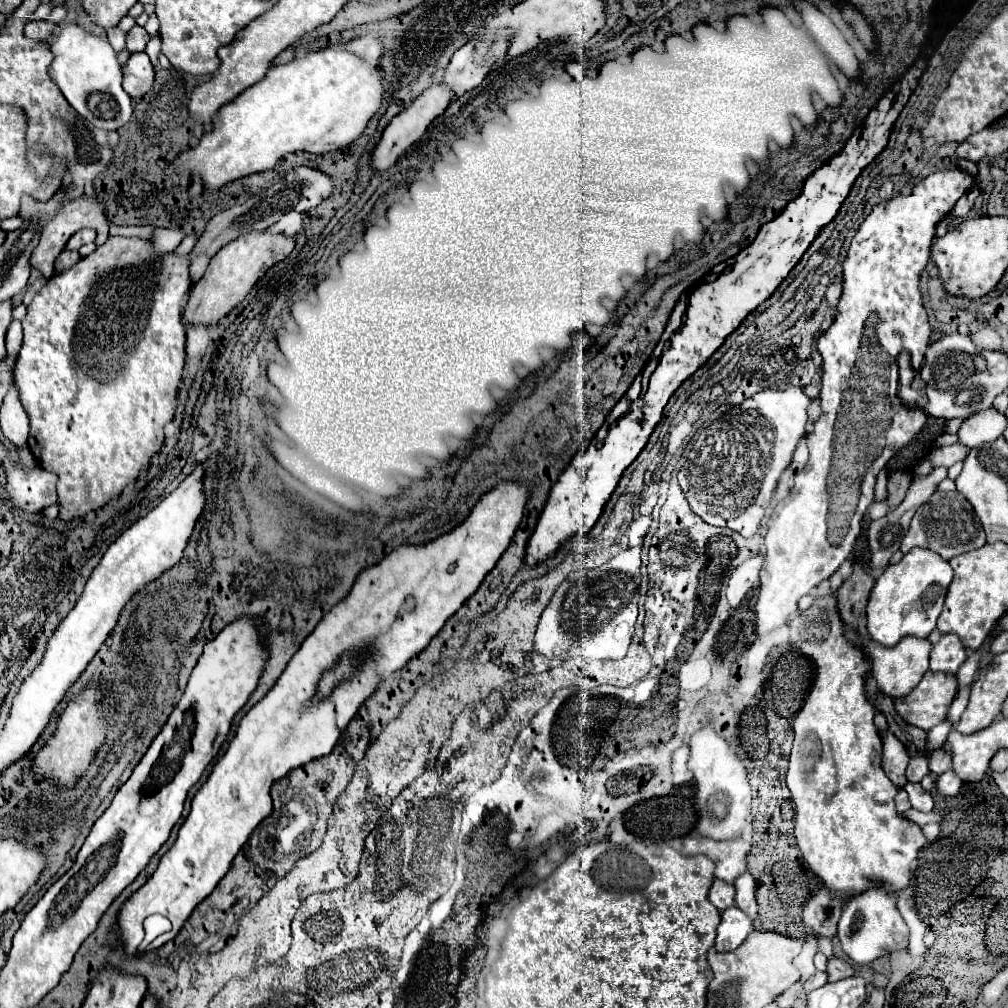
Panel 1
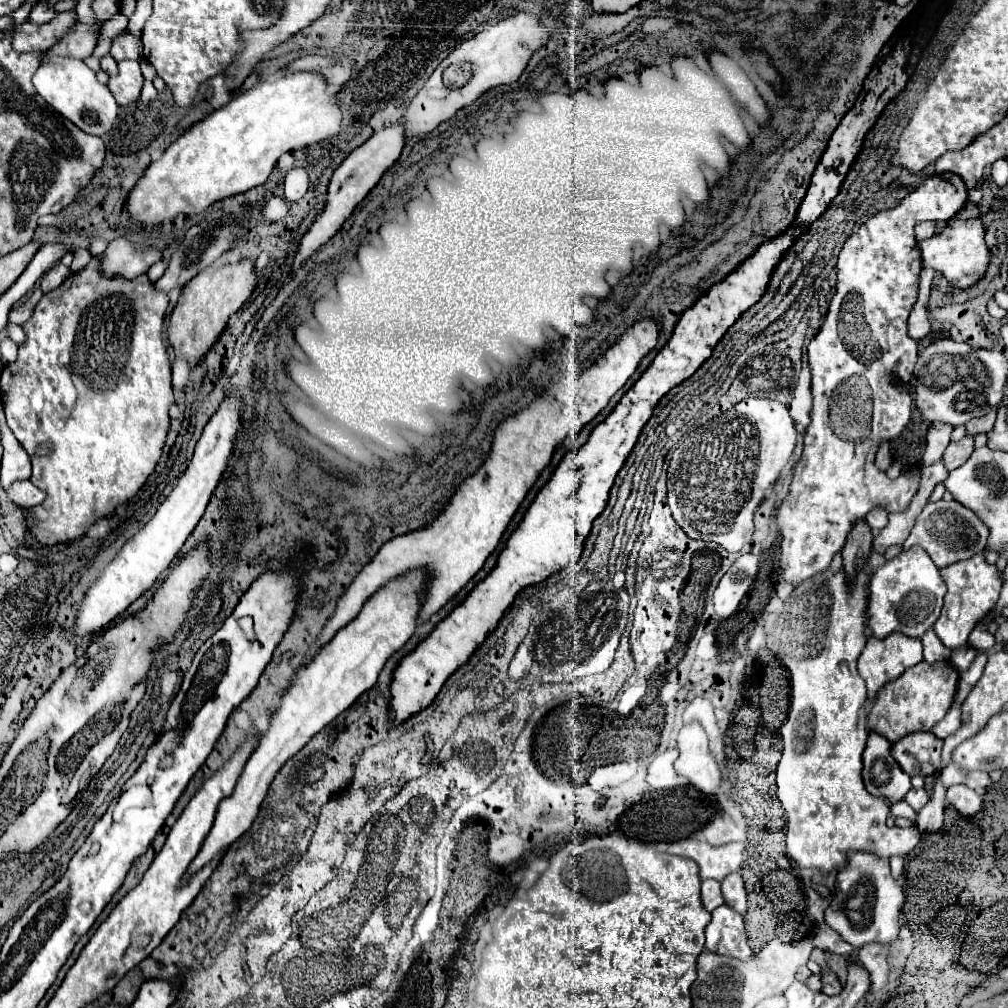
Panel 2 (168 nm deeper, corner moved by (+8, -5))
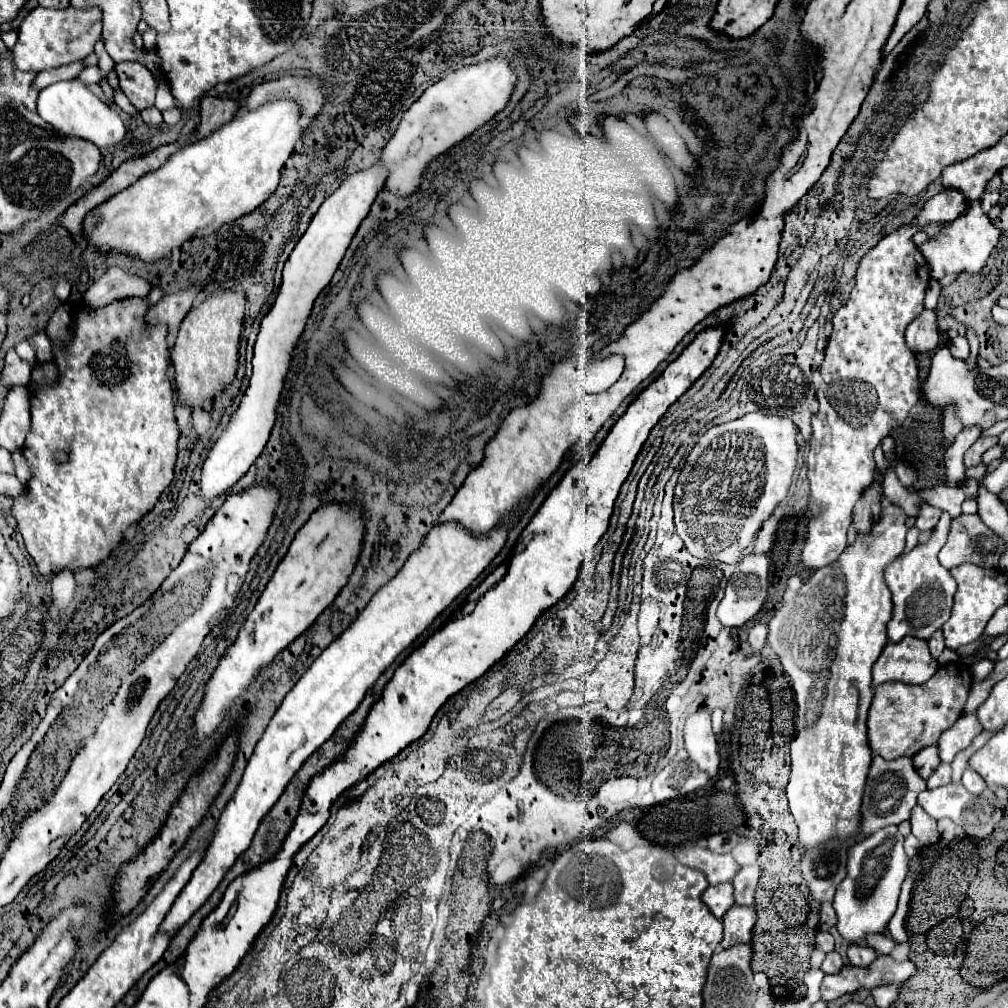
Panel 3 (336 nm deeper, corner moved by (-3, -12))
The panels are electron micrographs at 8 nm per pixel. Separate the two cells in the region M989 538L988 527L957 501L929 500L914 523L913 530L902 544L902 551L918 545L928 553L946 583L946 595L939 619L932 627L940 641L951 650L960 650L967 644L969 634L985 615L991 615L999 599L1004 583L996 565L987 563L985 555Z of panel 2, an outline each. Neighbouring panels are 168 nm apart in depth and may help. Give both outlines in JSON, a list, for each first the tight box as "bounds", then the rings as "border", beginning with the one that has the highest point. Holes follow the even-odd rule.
[{"bounds":[902,498,988,570],"border":[[[941,498],[940,501],[929,500],[920,510],[913,530],[902,544],[902,551],[918,545],[941,570],[957,561],[964,561],[977,553],[985,552],[988,538],[988,527],[971,512],[971,509],[960,505],[957,501],[944,501]]]},{"bounds":[932,553,1004,650],"border":[[[977,553],[964,561],[957,561],[940,570],[946,583],[946,595],[939,619],[932,627],[940,641],[951,650],[960,650],[967,644],[969,634],[985,615],[991,615],[999,599],[1004,583],[1000,581],[1000,573],[996,565],[987,563],[984,553]]]}]

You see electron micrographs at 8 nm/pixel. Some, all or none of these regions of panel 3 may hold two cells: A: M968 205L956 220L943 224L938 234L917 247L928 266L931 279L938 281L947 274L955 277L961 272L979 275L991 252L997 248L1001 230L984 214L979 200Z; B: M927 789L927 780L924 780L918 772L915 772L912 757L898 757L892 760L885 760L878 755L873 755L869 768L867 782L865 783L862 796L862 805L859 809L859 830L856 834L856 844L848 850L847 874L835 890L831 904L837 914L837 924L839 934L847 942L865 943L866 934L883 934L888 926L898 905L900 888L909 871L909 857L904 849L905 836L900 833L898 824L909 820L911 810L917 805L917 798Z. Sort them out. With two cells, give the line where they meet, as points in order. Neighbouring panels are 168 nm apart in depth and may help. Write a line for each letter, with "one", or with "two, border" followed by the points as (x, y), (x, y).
A: one
B: two, border (896, 825), (891, 824), (880, 827), (857, 842)

